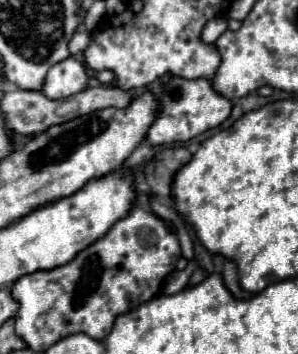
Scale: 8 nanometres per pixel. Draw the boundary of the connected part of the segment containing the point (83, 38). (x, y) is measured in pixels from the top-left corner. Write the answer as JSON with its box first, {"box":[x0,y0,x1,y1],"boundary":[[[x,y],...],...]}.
{"box":[69,31,91,55],"boundary":[[[78,31],[76,32],[71,40],[69,41],[69,50],[72,55],[76,55],[79,52],[83,52],[91,43],[91,32]]]}

